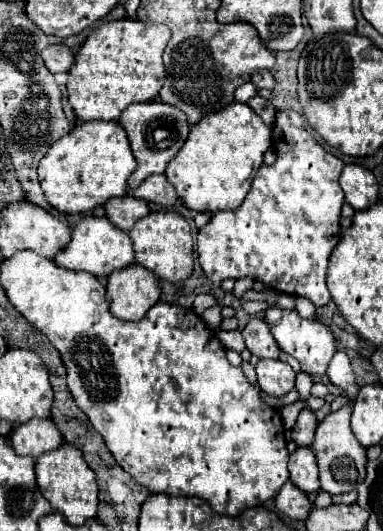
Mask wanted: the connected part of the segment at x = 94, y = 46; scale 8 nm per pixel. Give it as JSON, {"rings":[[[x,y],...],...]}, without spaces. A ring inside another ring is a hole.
{"rings":[[[113,20],[95,28],[85,44],[79,48],[73,68],[69,70],[69,102],[79,120],[117,120],[121,112],[135,102],[151,102],[157,98],[159,88],[163,86],[165,66],[163,66],[163,48],[171,38],[171,30],[165,24],[145,24],[139,20]]]}

